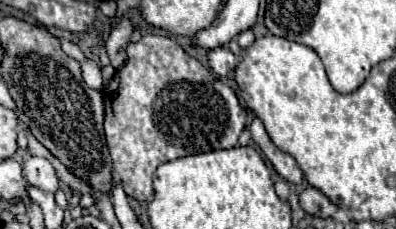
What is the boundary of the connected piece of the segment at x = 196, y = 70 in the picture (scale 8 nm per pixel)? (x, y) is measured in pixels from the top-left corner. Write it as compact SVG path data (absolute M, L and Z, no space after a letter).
M145 34L139 42L129 42L127 62L115 70L101 94L105 102L105 136L113 168L121 178L125 194L137 202L153 200L153 174L159 164L189 154L233 148L245 128L247 112L237 100L237 94L169 36Z

